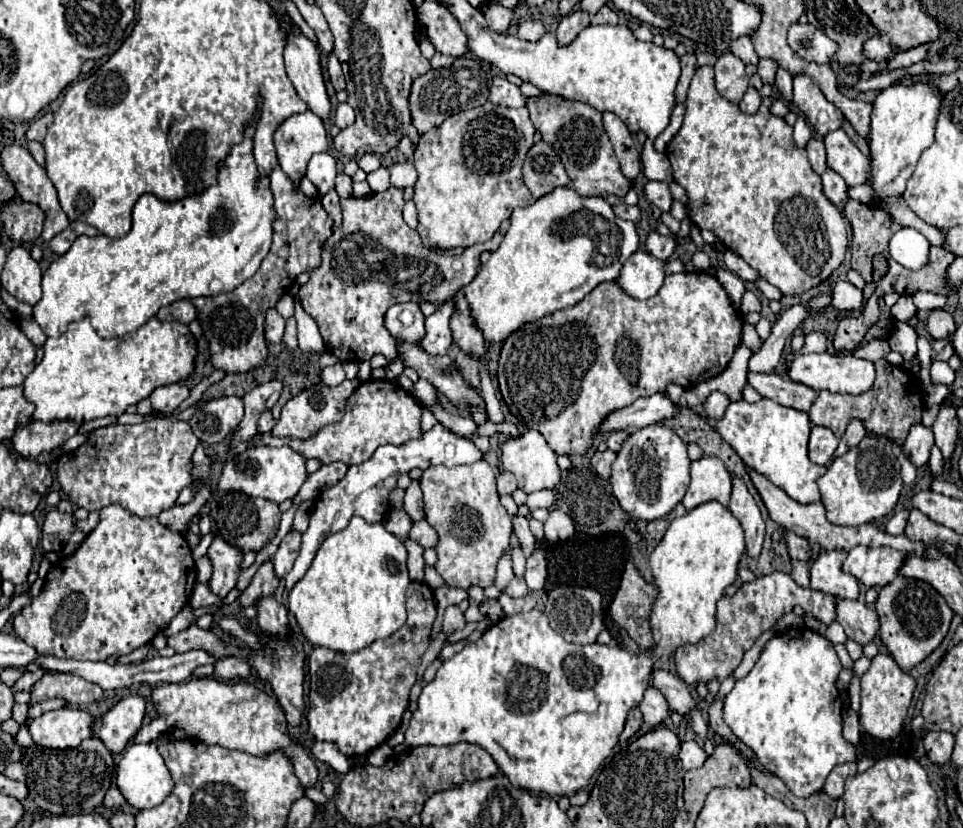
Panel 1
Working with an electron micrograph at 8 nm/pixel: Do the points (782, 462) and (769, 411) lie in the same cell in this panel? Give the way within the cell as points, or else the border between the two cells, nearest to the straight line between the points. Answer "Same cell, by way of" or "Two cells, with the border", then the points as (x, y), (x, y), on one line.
Same cell, by way of (780, 460), (778, 437)

